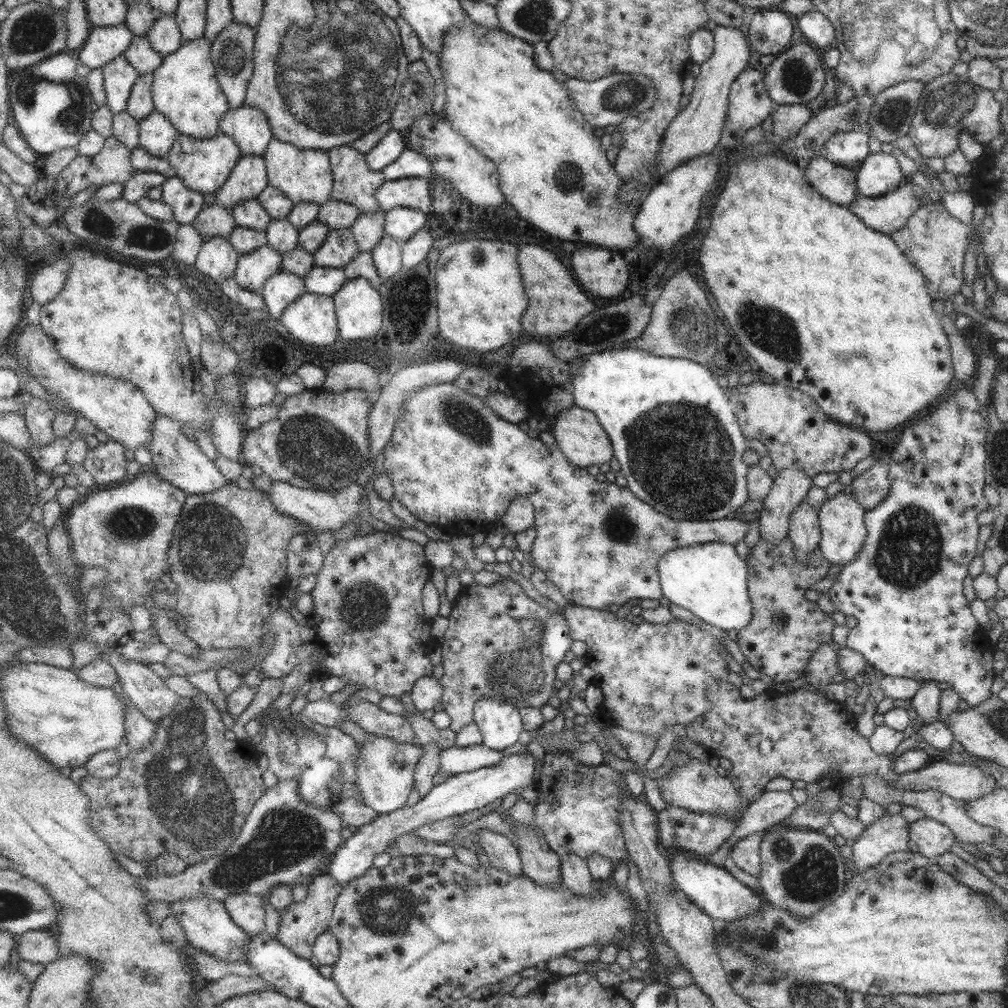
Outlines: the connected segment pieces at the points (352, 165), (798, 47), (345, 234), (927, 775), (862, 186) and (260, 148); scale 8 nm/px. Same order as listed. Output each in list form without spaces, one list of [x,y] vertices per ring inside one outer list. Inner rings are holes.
[[[349,145],[328,152],[335,174],[335,188],[330,194],[332,199],[353,204],[361,214],[380,210],[377,194],[386,182],[386,176],[371,170],[366,155]]]
[[[795,43],[794,45],[790,45],[788,49],[785,48],[778,57],[773,59],[767,68],[764,68],[764,73],[766,74],[766,78],[764,79],[766,90],[769,97],[774,101],[775,106],[790,104],[805,105],[821,92],[821,88],[825,88],[823,86],[823,68],[819,64],[819,58],[817,58],[817,54],[809,46],[803,46],[803,44]]]
[[[350,228],[331,230],[327,240],[314,252],[317,267],[345,268],[362,253]]]
[[[931,761],[925,767],[913,772],[907,772],[899,775],[894,781],[891,781],[890,788],[895,790],[924,791],[927,789],[935,790],[939,794],[947,795],[958,801],[970,801],[990,793],[995,788],[995,781],[991,776],[986,776],[975,767],[969,765],[949,764],[946,761]]]
[[[881,151],[869,154],[854,174],[857,176],[858,194],[863,197],[883,196],[897,189],[901,182],[895,157]]]
[[[243,105],[231,109],[220,121],[220,130],[239,144],[242,154],[264,157],[274,133],[268,114],[260,108]]]

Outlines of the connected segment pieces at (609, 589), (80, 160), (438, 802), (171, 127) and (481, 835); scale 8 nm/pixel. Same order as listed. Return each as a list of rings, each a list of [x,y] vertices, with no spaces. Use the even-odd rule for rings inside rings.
[[[551,448],[554,464],[549,474],[539,482],[537,492],[529,496],[534,508],[535,538],[530,553],[537,568],[547,580],[557,586],[569,605],[583,608],[603,609],[608,604],[622,606],[629,598],[657,600],[662,596],[658,579],[658,560],[670,550],[695,546],[707,542],[730,543],[742,540],[747,532],[747,522],[736,518],[706,521],[673,520],[650,504],[643,502],[627,487],[619,487],[609,481],[598,482],[584,468],[567,462],[560,450]]]
[[[110,137],[106,140],[105,147],[101,153],[95,157],[79,155],[73,163],[59,176],[56,185],[53,187],[54,194],[60,194],[60,197],[72,199],[82,190],[93,188],[103,188],[109,184],[123,184],[132,180],[135,174],[131,161],[132,151],[125,147],[119,139]]]
[[[529,753],[513,754],[505,756],[495,766],[479,768],[478,770],[447,775],[440,784],[433,785],[425,796],[422,796],[413,806],[403,807],[394,813],[380,814],[369,824],[358,828],[358,832],[348,838],[342,844],[337,853],[330,859],[327,873],[333,875],[337,882],[347,884],[351,879],[363,876],[371,867],[379,854],[388,852],[388,846],[395,842],[396,838],[411,832],[420,826],[431,824],[436,820],[445,820],[453,815],[462,815],[471,810],[484,810],[494,805],[493,800],[512,794],[515,788],[533,785],[533,773],[535,772],[535,760]]]
[[[157,110],[140,121],[140,147],[153,156],[168,158],[179,135],[178,127]]]
[[[486,829],[476,830],[476,835],[478,836],[478,846],[483,848],[489,865],[507,871],[510,875],[517,876],[522,872],[516,846],[509,839]]]

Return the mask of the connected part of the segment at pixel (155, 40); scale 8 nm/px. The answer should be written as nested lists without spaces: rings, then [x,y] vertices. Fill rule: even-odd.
[[[159,14],[159,18],[149,29],[146,37],[163,58],[177,52],[185,42],[176,15]]]

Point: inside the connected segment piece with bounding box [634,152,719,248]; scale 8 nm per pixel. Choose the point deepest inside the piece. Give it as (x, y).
(669, 211)

